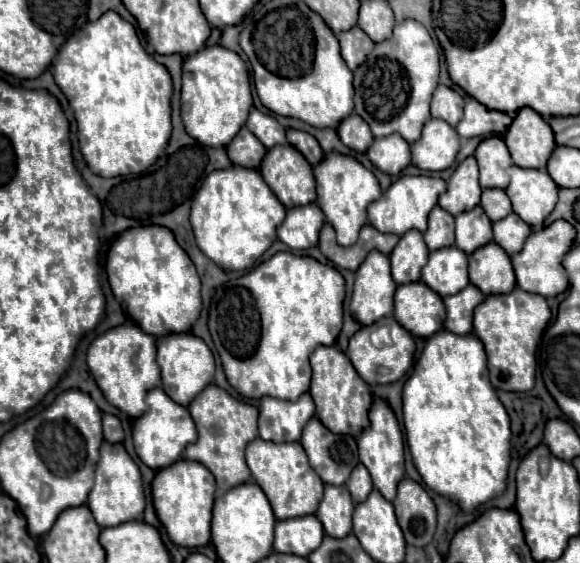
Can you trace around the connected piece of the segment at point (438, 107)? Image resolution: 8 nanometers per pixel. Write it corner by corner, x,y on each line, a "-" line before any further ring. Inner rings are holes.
440,84
434,90
432,104
430,104
430,112
434,118
440,118
440,120
448,122
450,126
456,126
462,118
462,108
464,108
464,98
456,90
452,90
444,84

